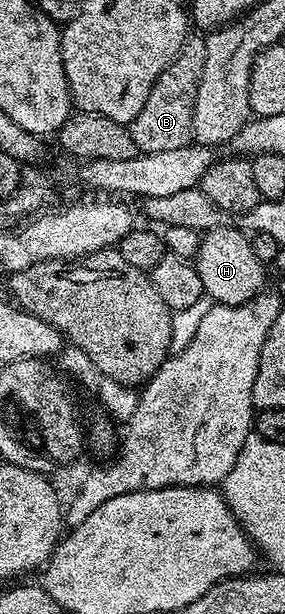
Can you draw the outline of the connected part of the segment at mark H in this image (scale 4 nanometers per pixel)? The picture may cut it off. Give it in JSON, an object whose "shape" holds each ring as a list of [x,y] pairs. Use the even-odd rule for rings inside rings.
{"shape":[[[224,225],[206,232],[200,238],[199,252],[195,255],[193,266],[201,277],[204,296],[216,304],[236,307],[248,303],[264,290],[265,264],[257,261],[257,253],[253,253],[251,248],[251,239],[238,226]]]}

